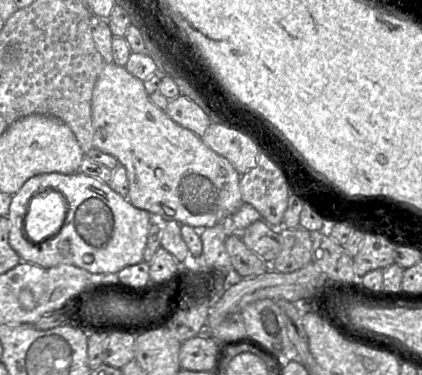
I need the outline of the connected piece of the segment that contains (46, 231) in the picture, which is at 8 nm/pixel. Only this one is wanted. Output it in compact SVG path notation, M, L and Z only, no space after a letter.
M48 190L34 196L25 218L25 229L34 243L55 237L67 217L67 203L63 195Z

